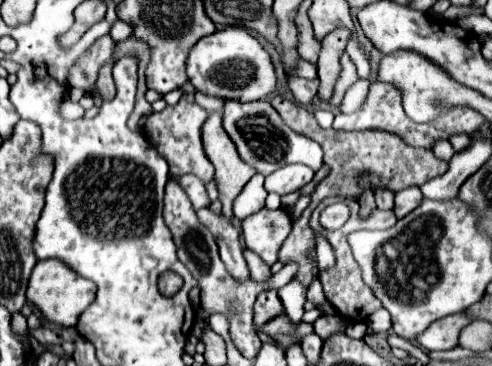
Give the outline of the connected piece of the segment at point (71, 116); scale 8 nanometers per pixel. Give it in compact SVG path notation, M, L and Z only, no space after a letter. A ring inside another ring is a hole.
M62 102L59 107L60 115L67 120L76 120L84 116L84 108L80 104L72 104L72 102Z

